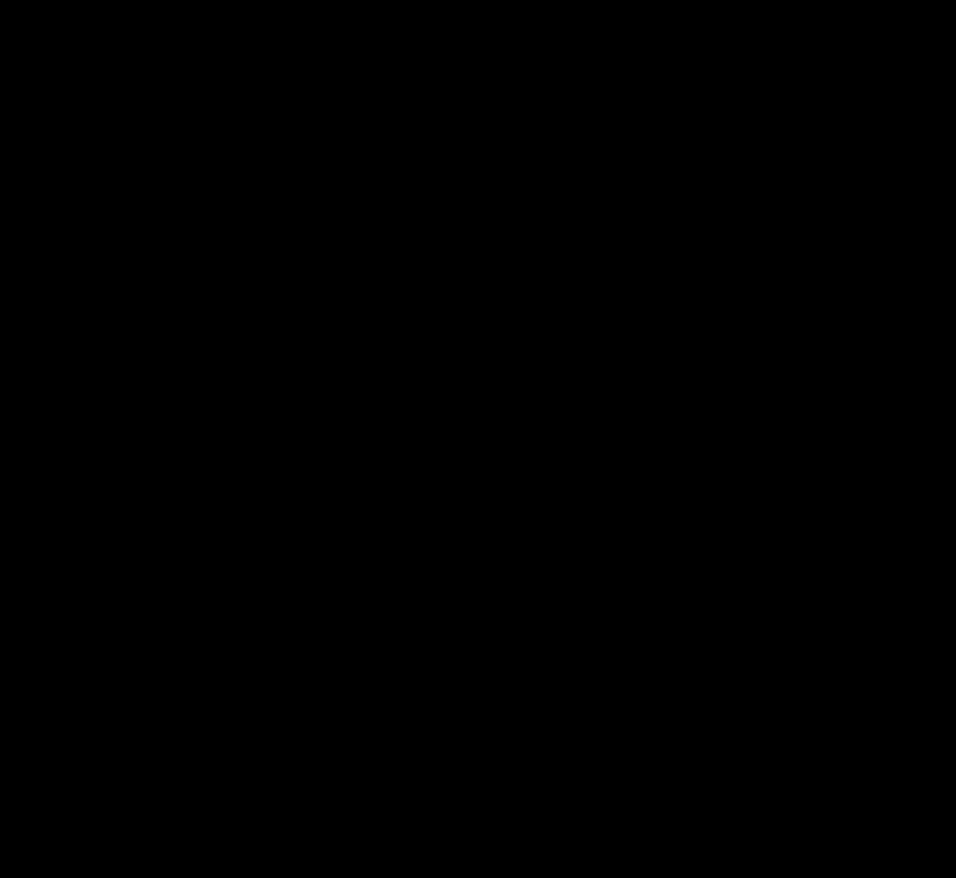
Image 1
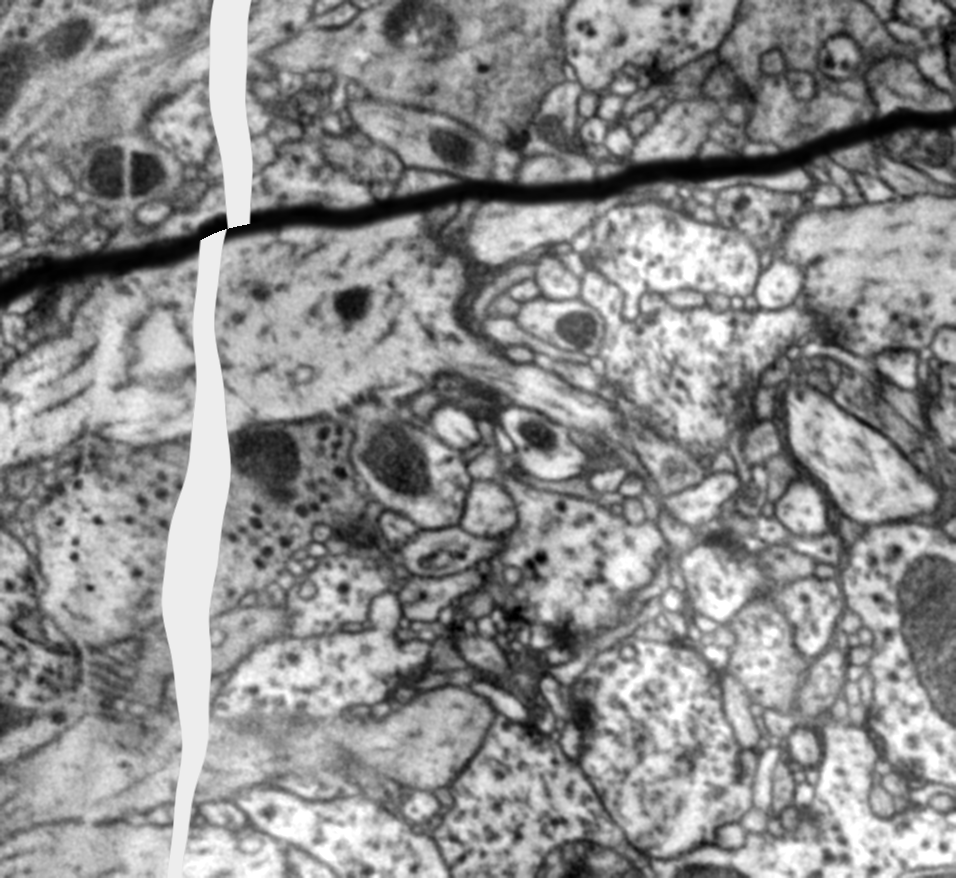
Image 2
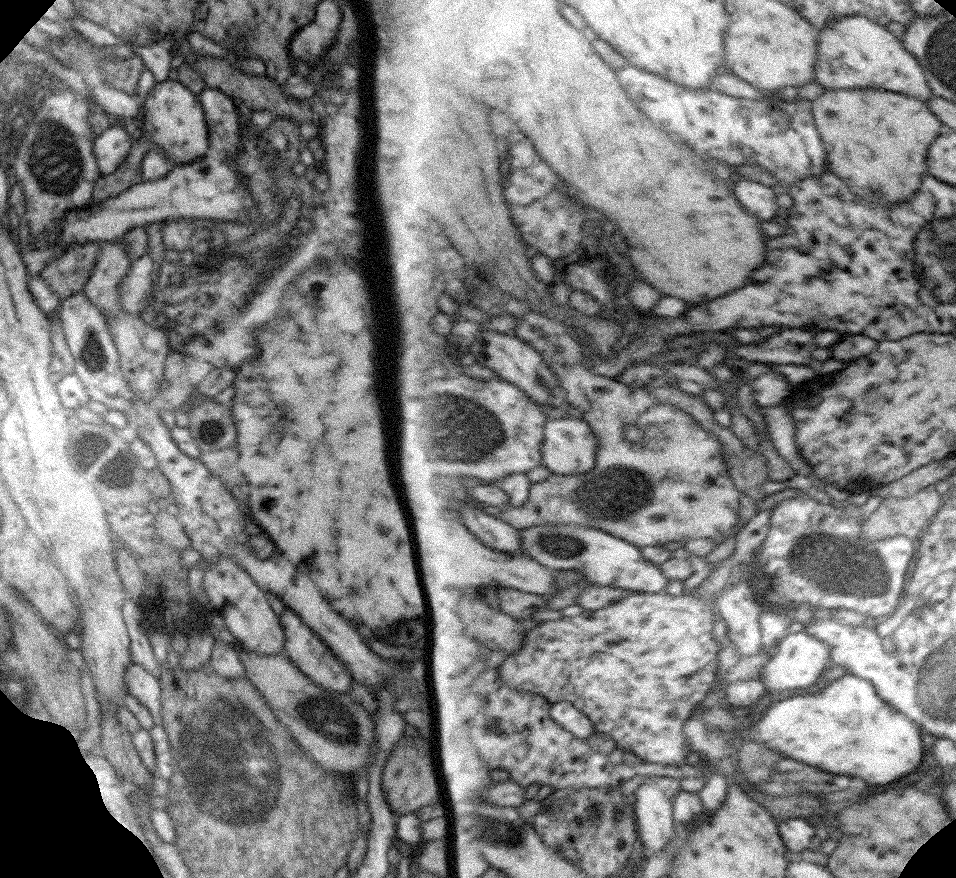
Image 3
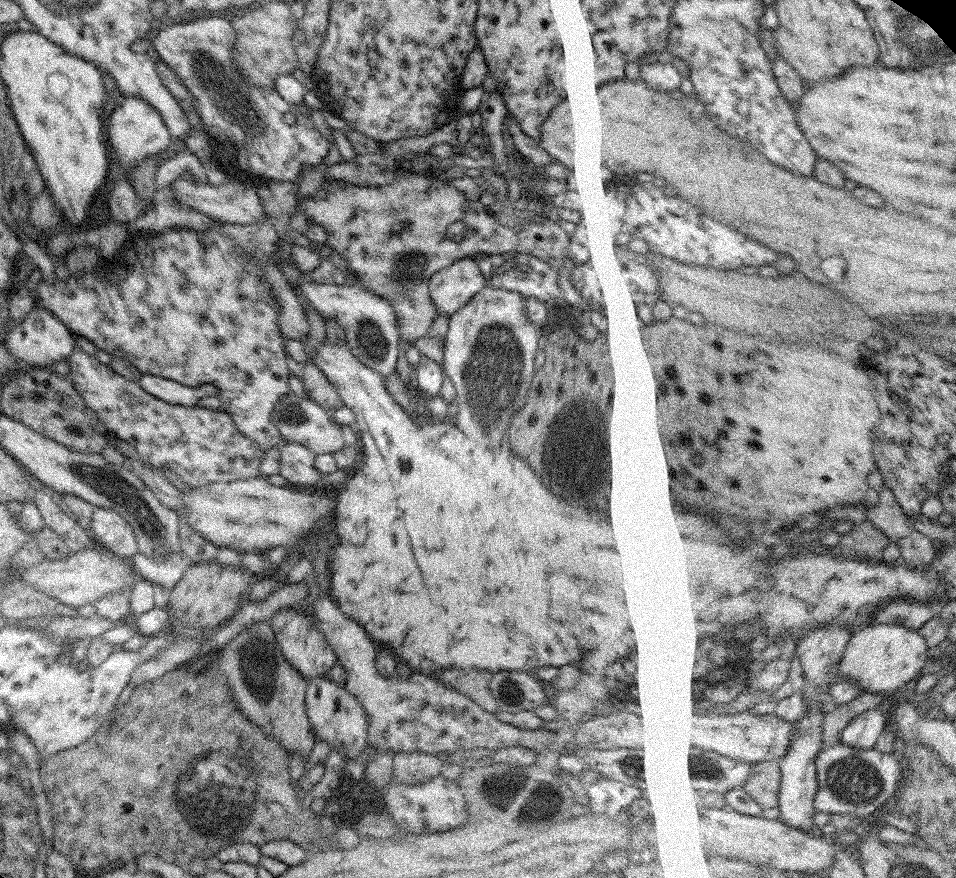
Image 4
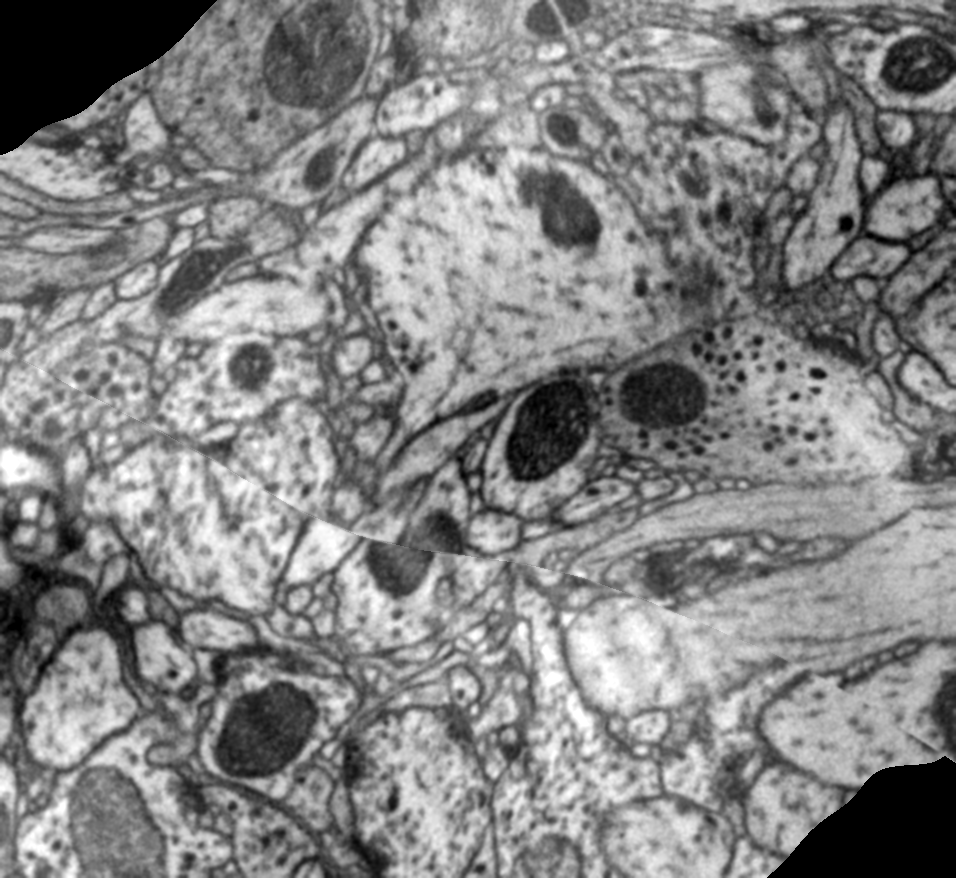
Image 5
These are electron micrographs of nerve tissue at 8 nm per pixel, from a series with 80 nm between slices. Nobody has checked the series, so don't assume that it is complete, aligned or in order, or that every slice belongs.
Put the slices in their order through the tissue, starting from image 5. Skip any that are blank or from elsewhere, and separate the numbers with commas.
5, 3, 4, 2

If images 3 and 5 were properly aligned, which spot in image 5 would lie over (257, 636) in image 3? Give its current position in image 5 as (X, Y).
(392, 111)

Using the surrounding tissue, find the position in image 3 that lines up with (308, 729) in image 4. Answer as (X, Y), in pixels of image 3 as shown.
(245, 645)

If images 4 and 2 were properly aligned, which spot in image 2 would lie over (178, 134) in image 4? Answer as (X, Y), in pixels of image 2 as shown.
(773, 524)

